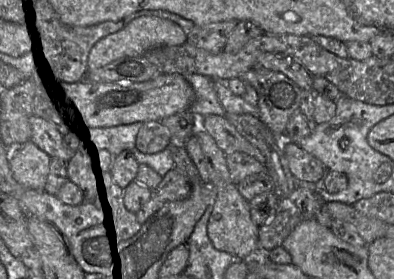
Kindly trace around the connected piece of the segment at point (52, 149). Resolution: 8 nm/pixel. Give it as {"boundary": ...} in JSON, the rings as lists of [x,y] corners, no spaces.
{"boundary":[[[31,116],[30,117],[32,141],[39,149],[47,155],[63,160],[66,158],[67,148],[64,147],[62,136],[58,125],[52,121]]]}

